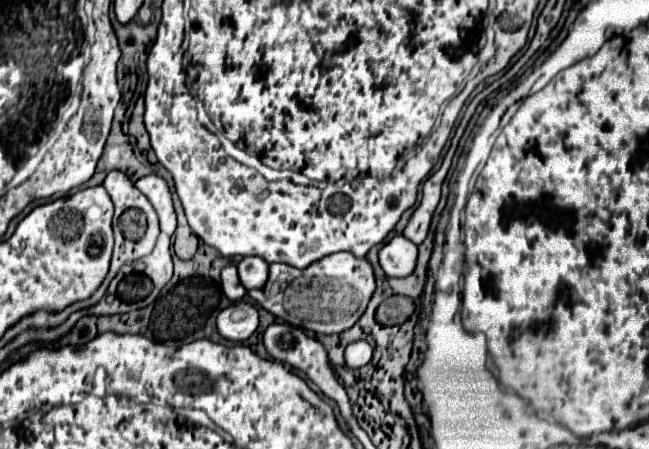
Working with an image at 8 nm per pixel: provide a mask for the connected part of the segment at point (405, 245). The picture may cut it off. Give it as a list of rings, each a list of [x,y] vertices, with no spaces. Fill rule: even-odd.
[[[394,235],[378,253],[380,265],[388,277],[408,277],[416,267],[418,249],[404,235]]]

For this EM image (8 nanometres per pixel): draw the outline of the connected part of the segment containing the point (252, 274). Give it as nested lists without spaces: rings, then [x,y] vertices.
[[[244,257],[238,263],[238,277],[246,289],[260,289],[268,279],[268,263],[260,257]]]

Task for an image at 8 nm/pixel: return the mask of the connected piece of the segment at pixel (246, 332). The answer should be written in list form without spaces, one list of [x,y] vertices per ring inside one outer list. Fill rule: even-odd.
[[[238,301],[220,311],[216,327],[218,333],[228,341],[246,341],[258,327],[258,311],[254,309],[254,305]]]

